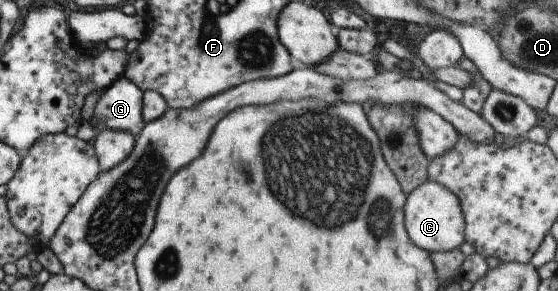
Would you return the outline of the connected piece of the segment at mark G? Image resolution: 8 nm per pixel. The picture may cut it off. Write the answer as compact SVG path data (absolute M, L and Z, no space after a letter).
M120 76L102 91L88 123L96 125L96 132L129 132L135 139L145 125L141 115L142 97L138 86Z

